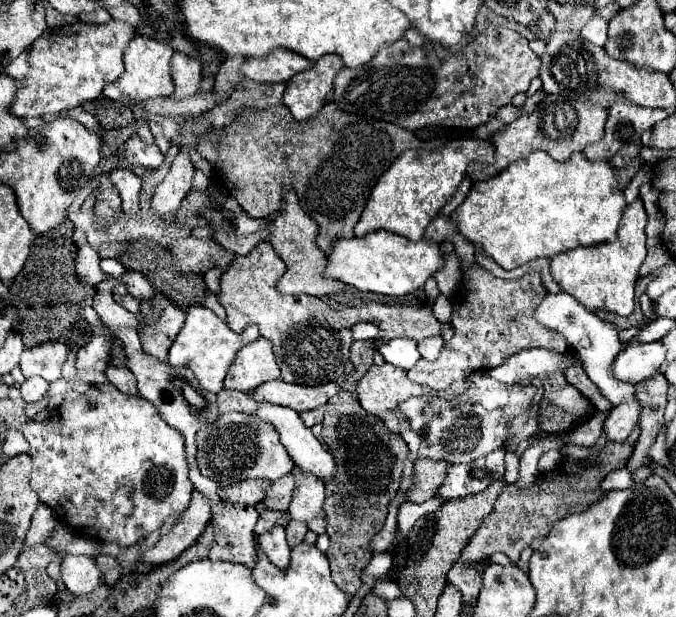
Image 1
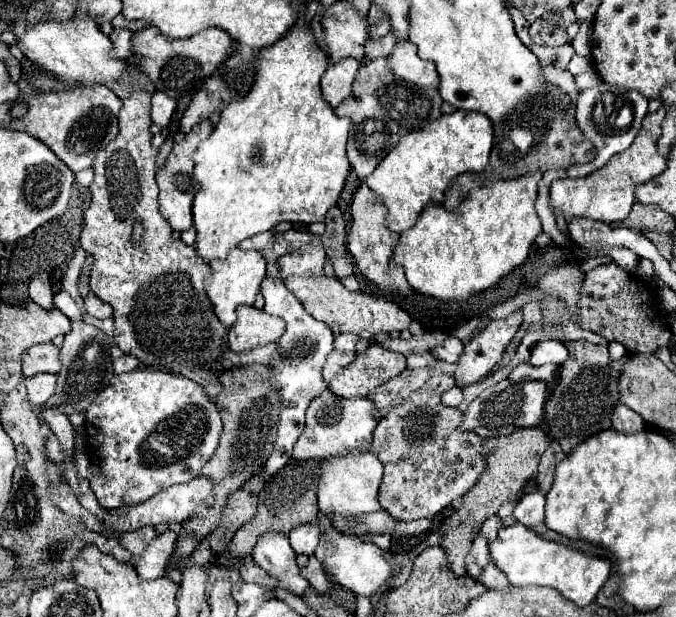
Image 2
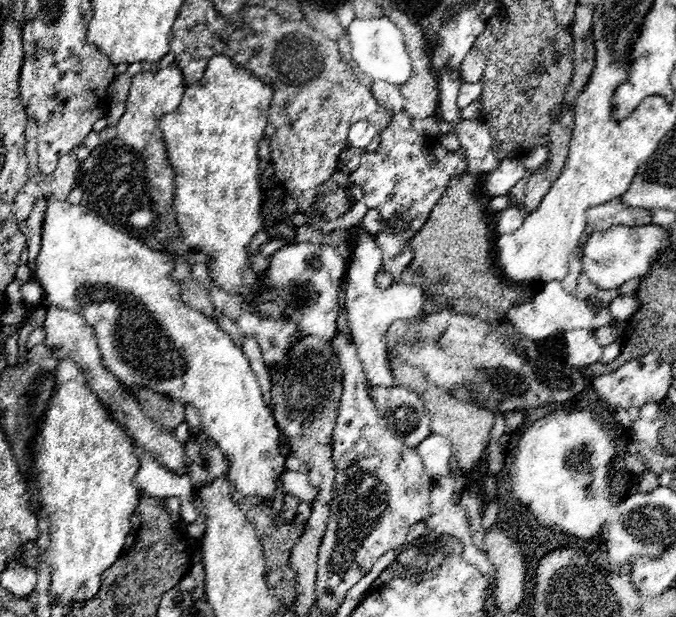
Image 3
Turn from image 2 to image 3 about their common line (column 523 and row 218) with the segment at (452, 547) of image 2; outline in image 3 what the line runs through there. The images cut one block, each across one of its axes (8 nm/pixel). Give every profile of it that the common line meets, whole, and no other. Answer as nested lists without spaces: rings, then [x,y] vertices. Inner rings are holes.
[[[468,170],[458,176],[452,176],[440,204],[436,204],[426,224],[410,240],[414,258],[410,261],[410,267],[408,264],[396,281],[412,283],[424,290],[424,316],[430,316],[438,310],[454,310],[480,320],[496,320],[502,318],[514,302],[526,298],[530,290],[534,290],[534,284],[512,282],[500,272],[494,252],[496,234],[488,220],[488,214],[484,214],[484,206],[478,202],[478,184],[480,176]]]

